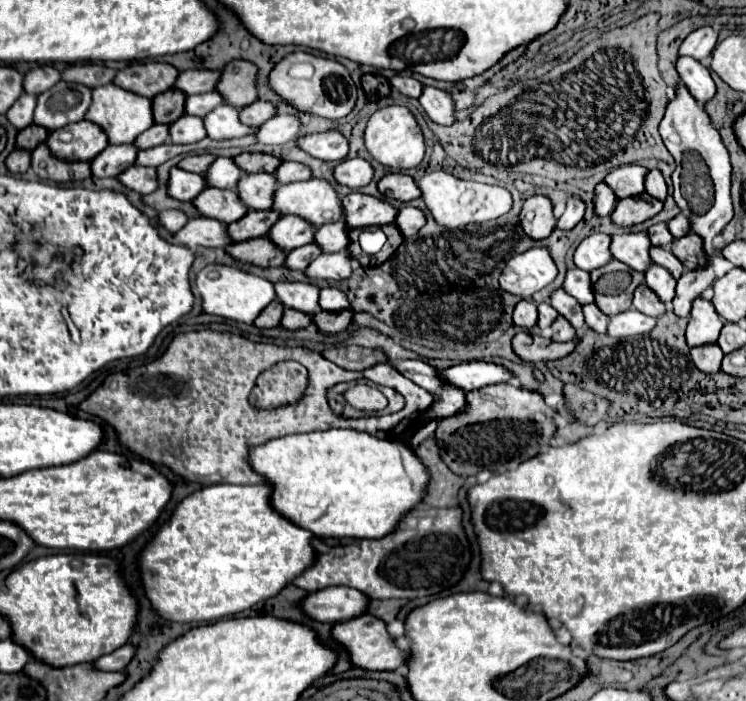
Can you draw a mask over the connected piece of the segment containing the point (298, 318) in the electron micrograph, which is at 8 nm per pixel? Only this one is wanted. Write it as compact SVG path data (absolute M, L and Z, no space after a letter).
M285 310L285 312L283 312L281 328L285 328L285 330L307 328L309 324L311 324L311 316L309 316L309 314L297 314L297 310Z

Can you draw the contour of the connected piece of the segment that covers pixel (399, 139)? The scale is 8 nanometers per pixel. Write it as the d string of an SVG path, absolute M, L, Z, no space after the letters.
M387 106L371 116L365 128L365 148L373 156L373 160L395 170L415 168L423 160L423 152L425 152L419 124L405 106Z

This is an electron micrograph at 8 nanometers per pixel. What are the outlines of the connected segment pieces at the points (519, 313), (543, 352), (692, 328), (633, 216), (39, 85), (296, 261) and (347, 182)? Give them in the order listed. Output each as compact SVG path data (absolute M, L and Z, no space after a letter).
M521 300L513 310L513 324L521 328L533 328L537 324L537 306L533 306L529 300Z
M519 332L511 340L513 352L525 360L525 362L549 362L563 358L567 352L575 348L575 340L559 344L559 342L549 342L549 338L543 338L539 334L529 334L529 332Z
M695 298L687 332L685 332L687 346L695 348L705 344L715 344L721 328L723 328L723 322L719 320L719 314L715 312L713 304L705 298Z
M641 194L635 198L623 198L617 202L617 208L611 214L611 220L617 226L629 228L635 224L641 224L649 218L653 218L655 214L659 214L663 208L663 202L651 198L649 194Z
M33 66L27 74L25 74L25 92L39 96L43 90L49 90L51 86L55 86L61 80L59 72L53 66Z
M311 242L311 244L303 246L303 248L291 250L291 252L287 254L283 266L289 268L289 270L305 270L305 268L309 266L309 262L313 262L319 254L321 254L319 246L315 246L315 242Z
M355 158L355 160L343 160L335 166L335 174L333 174L335 182L341 186L349 186L349 188L361 188L367 186L373 178L373 168L369 162L365 162L363 158Z

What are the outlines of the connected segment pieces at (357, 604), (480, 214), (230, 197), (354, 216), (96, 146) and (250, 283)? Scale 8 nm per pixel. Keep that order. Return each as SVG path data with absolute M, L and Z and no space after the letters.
M327 586L307 594L301 600L301 610L317 622L335 624L363 614L367 604L367 598L363 598L359 590L351 590L349 586Z
M443 170L425 174L419 180L419 190L421 190L421 198L425 200L425 206L429 208L435 222L449 230L463 228L467 224L481 224L487 220L495 220L495 218L507 214L511 208L511 202L513 202L511 194L501 186L489 186L489 184L473 182L473 180L469 180L469 182L459 180Z
M205 188L197 198L193 198L193 206L201 216L219 220L223 224L237 222L247 212L247 208L243 206L243 202L239 202L239 196L233 190Z
M351 192L349 196L345 196L341 204L345 212L345 224L349 230L393 224L397 216L397 210L389 202L359 192Z
M81 120L75 124L65 126L67 132L73 134L71 142L61 142L57 136L57 130L49 134L47 138L47 146L51 150L51 154L55 154L55 158L63 158L67 162L91 162L109 142L107 142L107 134L93 122Z
M221 264L205 266L195 278L195 286L201 294L201 308L205 314L221 316L227 320L243 322L243 324L251 324L259 316L259 312L269 302L275 300L275 290L269 280L263 280L255 274L247 274L233 266L221 266Z

